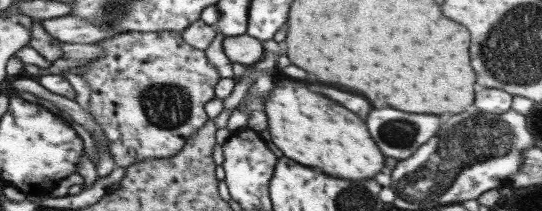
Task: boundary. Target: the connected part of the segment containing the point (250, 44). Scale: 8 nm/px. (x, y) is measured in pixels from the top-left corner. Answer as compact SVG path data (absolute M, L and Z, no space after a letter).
M246 33L240 36L224 37L222 49L231 63L251 66L265 55L262 42Z

